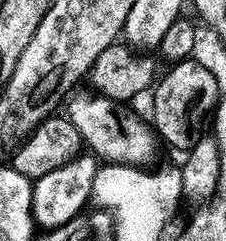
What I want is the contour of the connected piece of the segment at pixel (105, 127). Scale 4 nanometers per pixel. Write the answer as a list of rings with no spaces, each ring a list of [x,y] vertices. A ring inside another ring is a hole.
[[[93,98],[97,100],[79,100],[67,111],[67,119],[76,126],[86,140],[92,155],[102,161],[130,166],[145,166],[157,148],[158,137],[148,123],[133,116],[132,107],[115,100]]]

